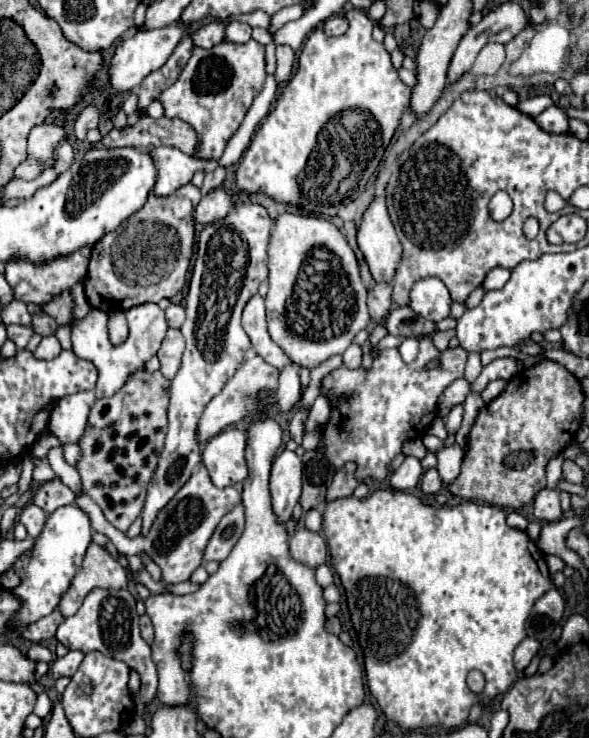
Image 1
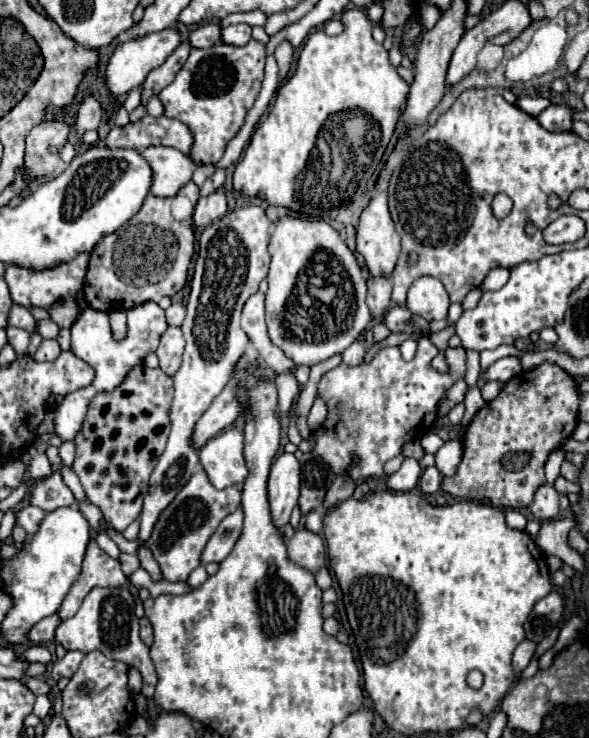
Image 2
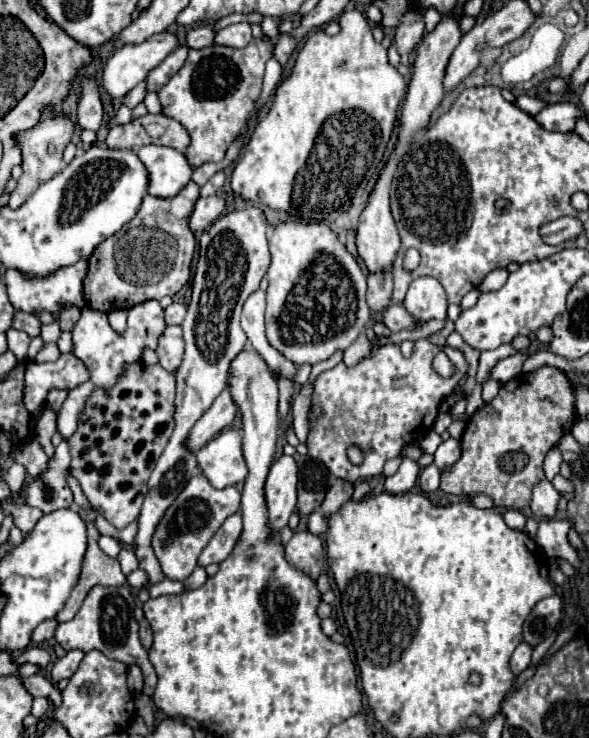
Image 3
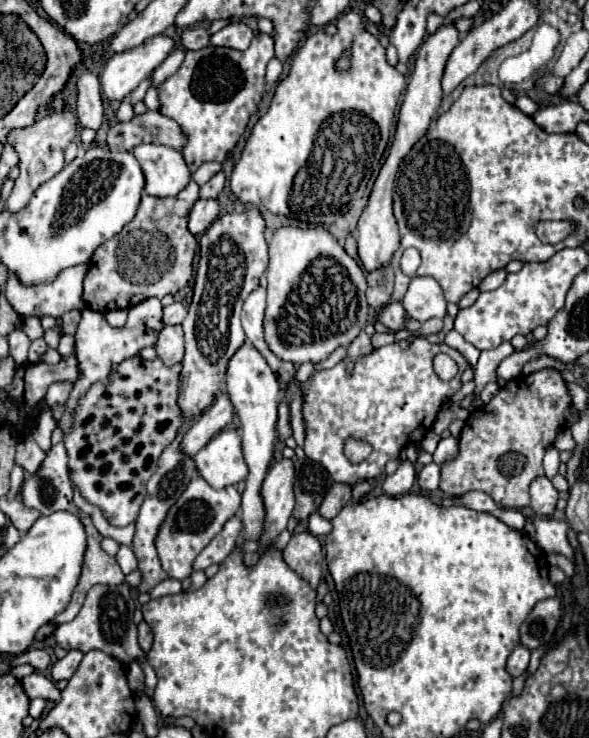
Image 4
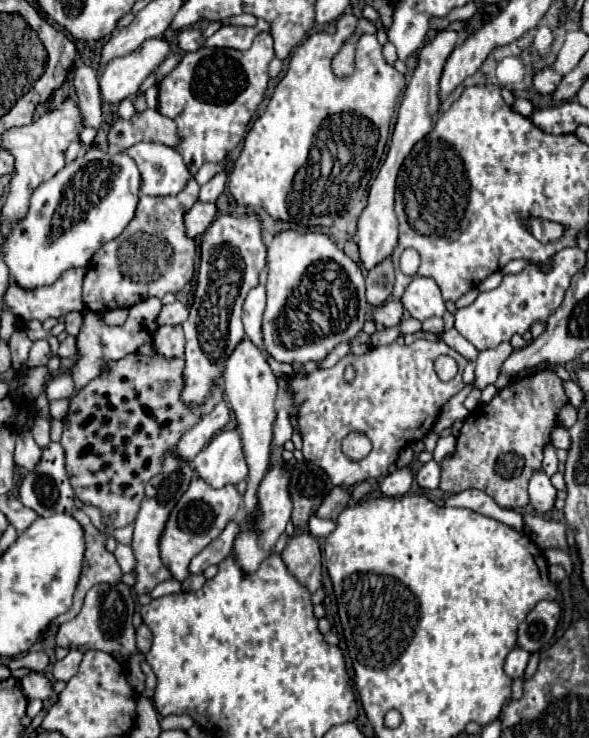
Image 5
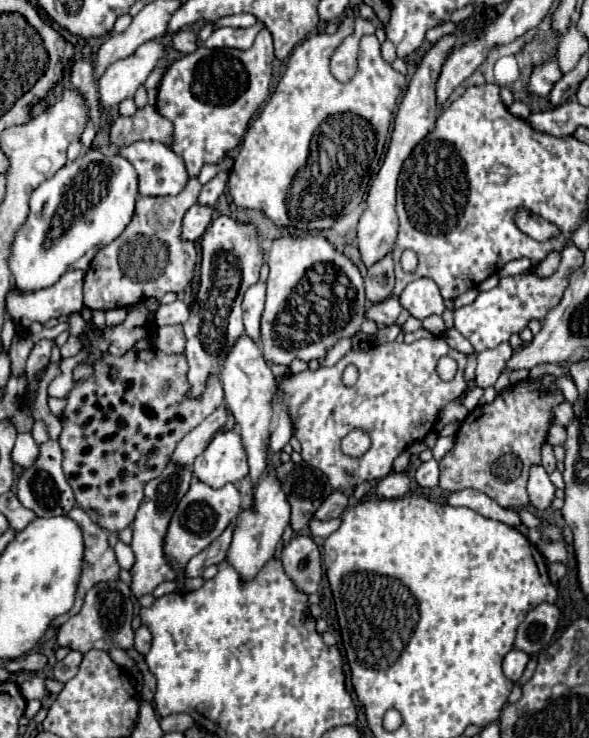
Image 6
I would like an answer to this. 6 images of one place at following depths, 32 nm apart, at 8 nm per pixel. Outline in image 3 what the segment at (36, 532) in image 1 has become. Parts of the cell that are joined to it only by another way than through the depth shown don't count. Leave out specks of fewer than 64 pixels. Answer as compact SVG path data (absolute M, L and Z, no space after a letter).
M6 500L2 502L4 504L4 510L10 512L14 516L14 524L24 532L32 532L32 528L36 526L36 520L40 520L40 516L44 516L44 512L40 512L38 508L32 508L24 502L16 502L16 504L8 504Z

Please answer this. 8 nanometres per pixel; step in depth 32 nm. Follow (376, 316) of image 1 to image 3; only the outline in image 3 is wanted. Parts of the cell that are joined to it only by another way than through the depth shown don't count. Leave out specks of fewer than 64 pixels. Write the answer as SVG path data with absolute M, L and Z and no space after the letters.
M392 272L368 274L368 306L374 314L382 314L388 308L392 296Z

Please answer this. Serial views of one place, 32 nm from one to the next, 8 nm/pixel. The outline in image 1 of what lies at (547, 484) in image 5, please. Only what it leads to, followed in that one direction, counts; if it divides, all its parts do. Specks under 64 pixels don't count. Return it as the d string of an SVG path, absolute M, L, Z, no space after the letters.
M540 490L534 498L532 504L532 514L534 518L538 518L540 522L556 522L562 518L562 508L560 508L560 498L558 498L558 490Z

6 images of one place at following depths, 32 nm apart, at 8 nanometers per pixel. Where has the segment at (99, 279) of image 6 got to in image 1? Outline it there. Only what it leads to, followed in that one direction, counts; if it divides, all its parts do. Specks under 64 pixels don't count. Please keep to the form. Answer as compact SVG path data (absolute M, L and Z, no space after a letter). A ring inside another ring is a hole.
M194 184L182 186L168 198L150 194L148 202L136 214L94 244L88 274L84 278L86 296L94 308L104 312L130 310L146 302L158 304L162 298L172 298L182 290L194 248L192 212L200 202L200 196L202 194ZM180 202L186 204L182 214L180 208L176 208Z

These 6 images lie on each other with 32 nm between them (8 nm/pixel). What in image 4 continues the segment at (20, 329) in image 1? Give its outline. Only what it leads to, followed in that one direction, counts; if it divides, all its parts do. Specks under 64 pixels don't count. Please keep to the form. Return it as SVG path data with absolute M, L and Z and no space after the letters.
M12 330L8 334L8 342L10 342L10 354L16 360L16 366L22 366L28 362L28 346L30 346L30 338L22 332L22 330Z

